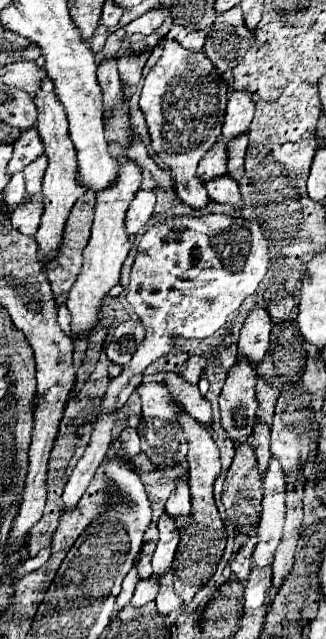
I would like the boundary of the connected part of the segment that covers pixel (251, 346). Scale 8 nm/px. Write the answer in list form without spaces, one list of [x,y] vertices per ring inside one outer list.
[[[254,307],[244,321],[244,327],[238,339],[238,355],[250,357],[250,363],[254,367],[264,359],[268,351],[270,327],[272,327],[272,321],[264,307]]]

